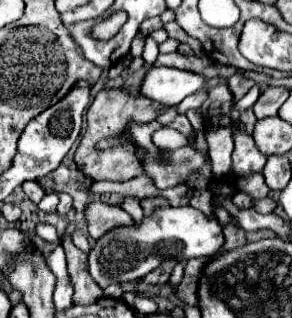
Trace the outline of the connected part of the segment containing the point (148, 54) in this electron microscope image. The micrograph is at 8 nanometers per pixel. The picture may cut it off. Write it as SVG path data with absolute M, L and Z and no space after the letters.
M151 36L146 37L142 58L147 63L150 63L150 64L155 63L159 55L158 46L159 46L158 43Z

